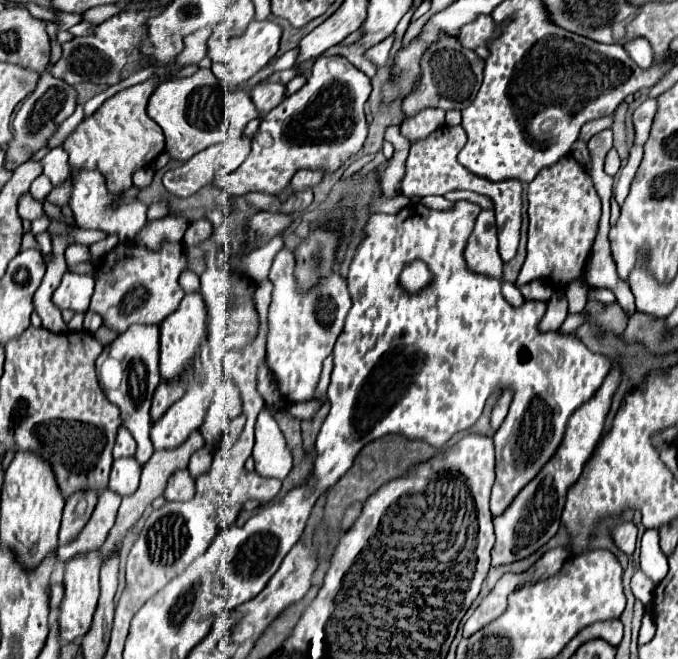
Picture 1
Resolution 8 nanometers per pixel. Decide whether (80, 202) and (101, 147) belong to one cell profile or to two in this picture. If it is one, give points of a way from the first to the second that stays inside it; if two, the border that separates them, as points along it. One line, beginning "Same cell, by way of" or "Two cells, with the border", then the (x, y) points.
Two cells, with the border (83, 174), (85, 174), (87, 171), (98, 171), (104, 177), (107, 191), (111, 195), (118, 195), (120, 197)

